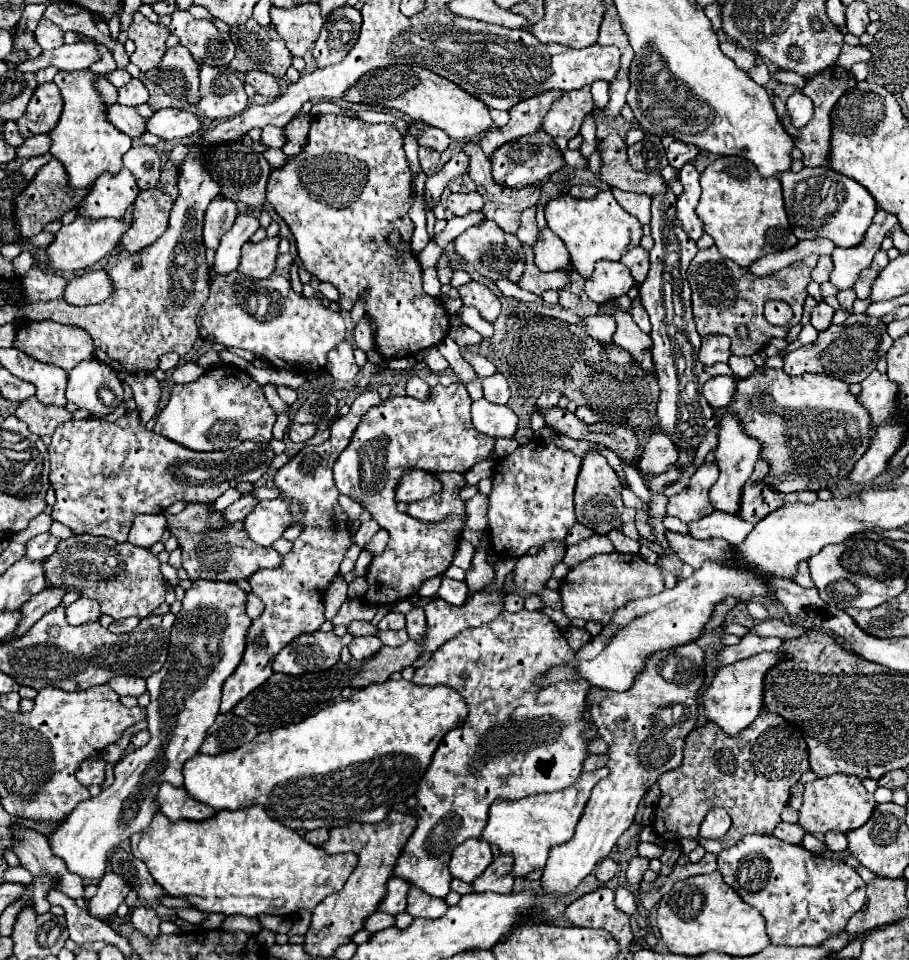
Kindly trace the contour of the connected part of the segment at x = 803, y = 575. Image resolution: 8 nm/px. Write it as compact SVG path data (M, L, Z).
M799 562L799 568L797 568L797 574L793 576L793 580L795 580L799 586L805 586L805 588L811 588L811 586L813 586L813 580L811 580L809 568L807 568L807 562Z

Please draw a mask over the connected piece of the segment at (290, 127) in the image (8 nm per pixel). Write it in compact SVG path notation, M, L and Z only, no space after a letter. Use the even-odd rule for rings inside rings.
M299 112L293 120L289 120L289 124L285 126L285 138L287 142L283 144L283 152L287 156L293 156L293 154L299 154L307 142L307 132L309 132L309 114L305 112Z

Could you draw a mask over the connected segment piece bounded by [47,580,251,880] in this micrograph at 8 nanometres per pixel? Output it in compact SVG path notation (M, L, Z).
M195 580L193 586L185 592L183 608L175 616L175 624L171 628L167 662L157 674L147 678L147 690L151 694L151 704L147 706L147 724L149 724L147 730L151 734L151 740L143 748L123 756L115 766L115 782L109 788L105 788L99 796L87 802L81 802L63 820L63 824L59 824L59 828L47 836L51 852L65 862L71 874L77 874L87 880L103 878L105 868L109 864L109 854L113 854L115 848L125 840L129 840L135 832L145 830L153 814L159 810L157 804L153 802L159 784L161 782L169 782L173 786L183 784L181 768L189 758L193 758L199 752L199 746L205 740L207 728L215 722L215 716L219 714L221 686L241 662L241 656L245 650L245 632L249 624L251 624L251 618L245 614L245 592L233 582Z

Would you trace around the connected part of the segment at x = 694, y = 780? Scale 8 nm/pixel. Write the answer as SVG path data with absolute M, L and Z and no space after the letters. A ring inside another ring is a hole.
M761 712L761 716L757 716L757 720L749 728L745 728L733 738L725 736L715 724L707 722L705 726L695 728L687 738L687 744L683 750L683 764L659 776L657 784L661 788L661 800L655 808L653 828L657 836L663 840L677 842L682 838L691 838L691 840L697 840L707 852L719 854L721 850L735 846L747 834L771 834L775 826L781 822L781 810L787 806L787 800L789 800L789 788L801 778L805 770L809 770L807 744L801 734L791 732L789 722L783 720L779 714ZM713 808L727 810L727 814L731 816L731 828L727 830L725 836L717 840L707 840L699 836L699 826L705 814Z

